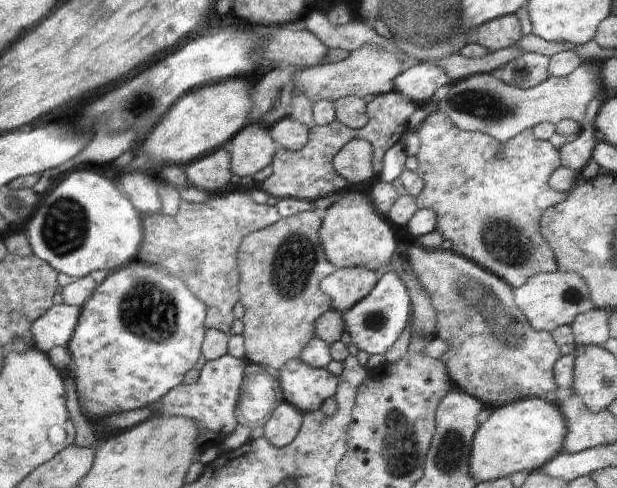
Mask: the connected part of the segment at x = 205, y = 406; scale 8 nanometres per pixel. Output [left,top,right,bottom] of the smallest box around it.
[153,353,245,450]

